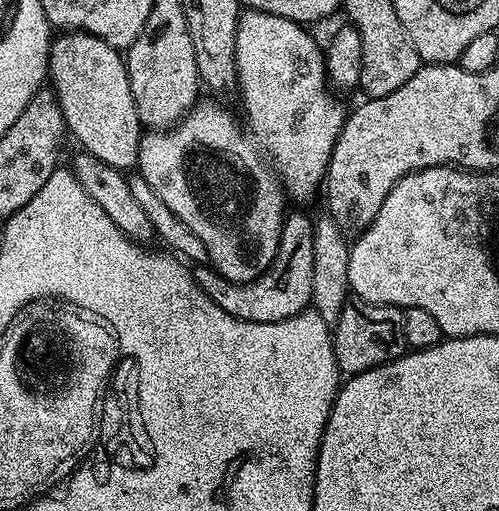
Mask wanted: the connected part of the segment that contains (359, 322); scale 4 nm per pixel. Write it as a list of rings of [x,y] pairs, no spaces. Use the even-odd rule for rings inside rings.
[[[353,297],[345,302],[332,330],[332,347],[340,373],[344,376],[361,374],[402,357],[406,353],[404,310],[399,306],[374,304]]]

